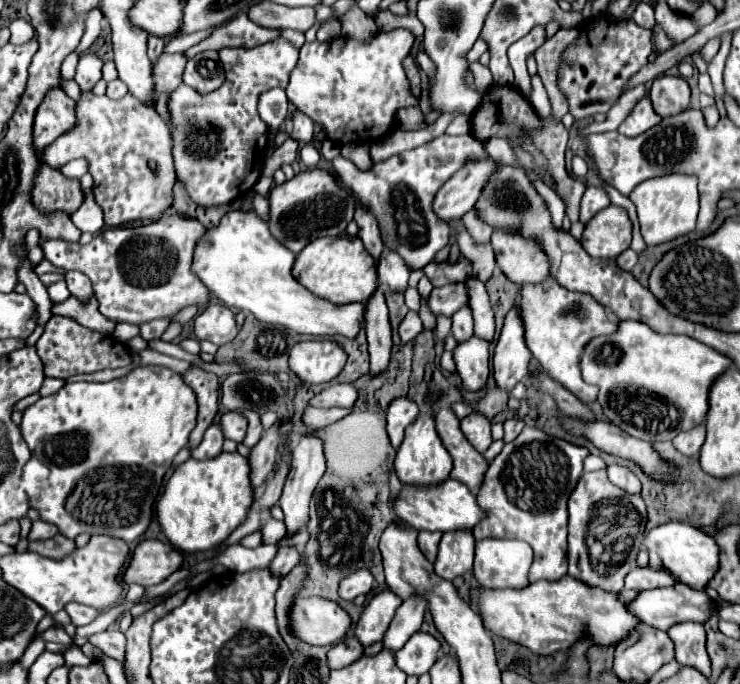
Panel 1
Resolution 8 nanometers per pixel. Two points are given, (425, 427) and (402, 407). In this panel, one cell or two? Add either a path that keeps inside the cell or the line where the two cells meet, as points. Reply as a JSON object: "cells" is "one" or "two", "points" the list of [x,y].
{"cells":"two","points":[[396,451],[404,440],[407,428],[415,423],[415,420],[417,420],[422,411]]}

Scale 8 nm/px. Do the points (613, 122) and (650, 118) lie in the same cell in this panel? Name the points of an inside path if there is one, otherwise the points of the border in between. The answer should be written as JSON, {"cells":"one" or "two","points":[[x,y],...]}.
{"cells":"two","points":[[617,131],[619,126],[625,122],[628,115],[633,111],[636,101],[648,97]]}

